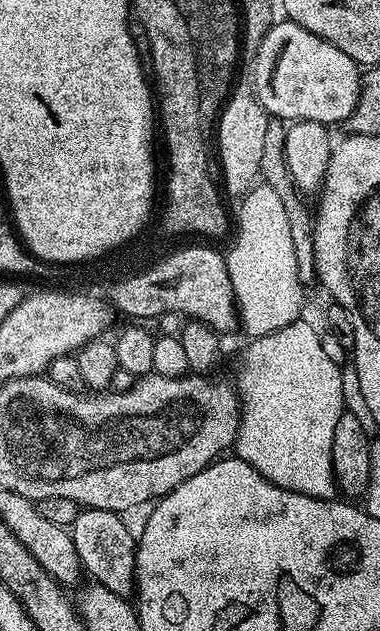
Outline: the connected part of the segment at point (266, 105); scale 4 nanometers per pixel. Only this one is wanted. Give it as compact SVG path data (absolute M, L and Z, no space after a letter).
M287 18L272 25L251 62L250 79L257 102L277 121L343 125L358 102L361 65L326 38L310 34L310 30Z

